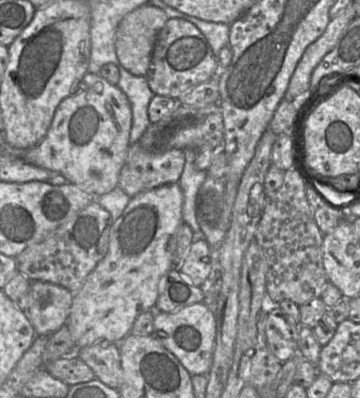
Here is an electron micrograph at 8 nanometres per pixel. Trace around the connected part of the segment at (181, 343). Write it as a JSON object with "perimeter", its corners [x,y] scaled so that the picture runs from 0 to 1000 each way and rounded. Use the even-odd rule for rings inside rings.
{"perimeter":[[[542,761],[478,786],[431,781],[428,844],[536,942],[578,942],[597,877],[600,799],[569,761]]]}

